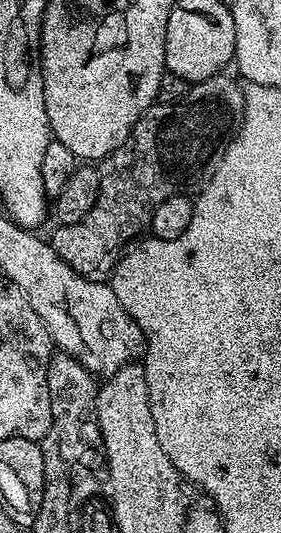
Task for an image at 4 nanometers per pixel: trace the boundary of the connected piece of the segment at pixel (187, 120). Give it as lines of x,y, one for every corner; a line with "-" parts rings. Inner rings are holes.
220,73
209,77
205,81
188,86
187,95
184,99
178,99
175,103
160,103
158,101
152,103
151,108
133,125
129,137
125,137
123,144
112,155
107,156
106,159
98,164
101,189
97,193
97,201
93,201
93,209
89,213
85,213
85,217
81,217
81,221
77,221
73,225
56,226
54,228
56,231
49,235
51,247
59,254
61,261
65,261
78,275
86,275
88,277
106,276
114,268
115,264
119,262
121,253
126,252
150,228
153,213
157,209
157,205
161,205
161,201
165,201
165,197
198,192
199,188
205,186
211,180
217,165
221,165
221,157
225,157
225,149
231,144
231,139
235,136
235,132
238,131
239,123
242,120
243,87
240,84
235,84
227,76
227,73

